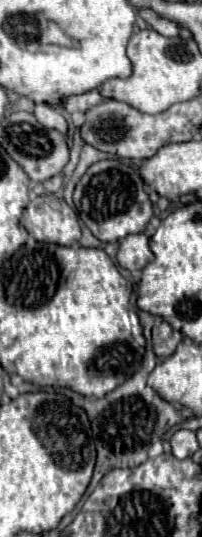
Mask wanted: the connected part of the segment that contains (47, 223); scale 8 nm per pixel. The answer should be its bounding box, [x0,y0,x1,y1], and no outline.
[21,194,81,246]

